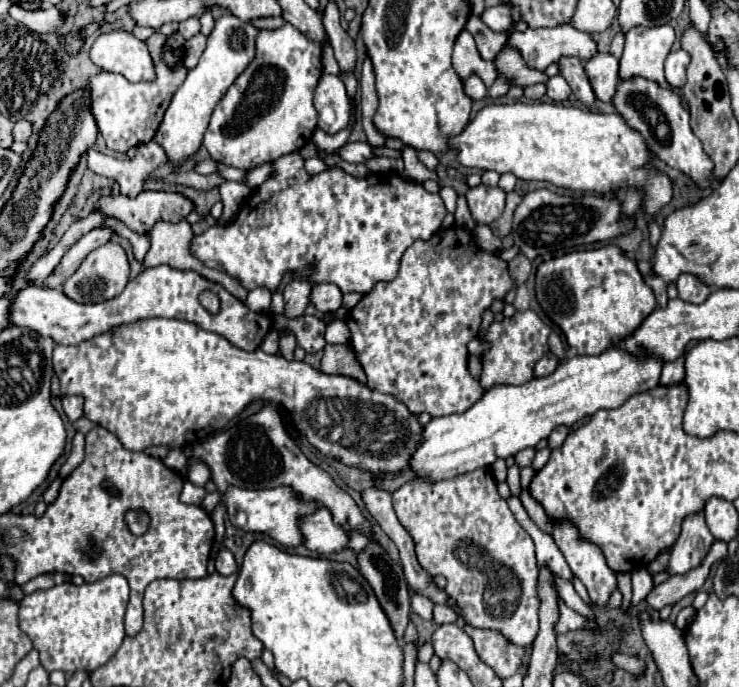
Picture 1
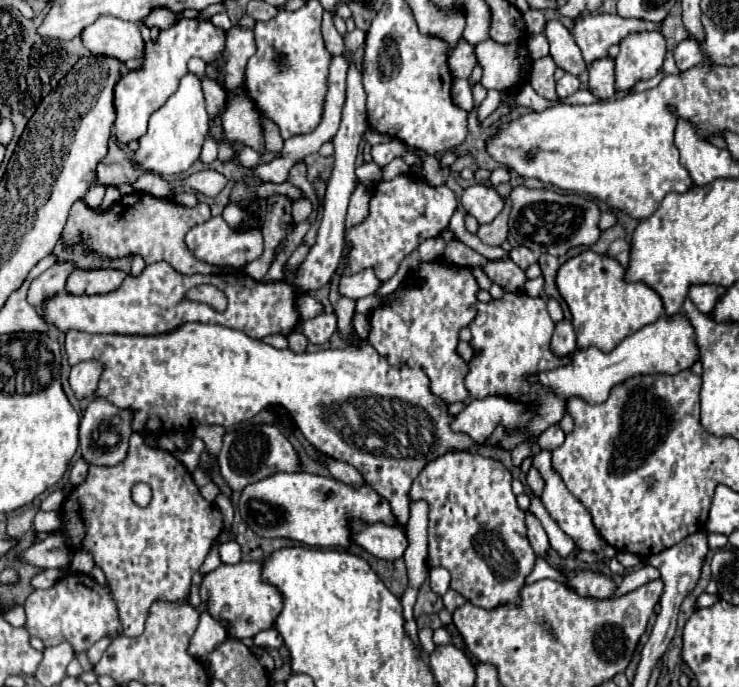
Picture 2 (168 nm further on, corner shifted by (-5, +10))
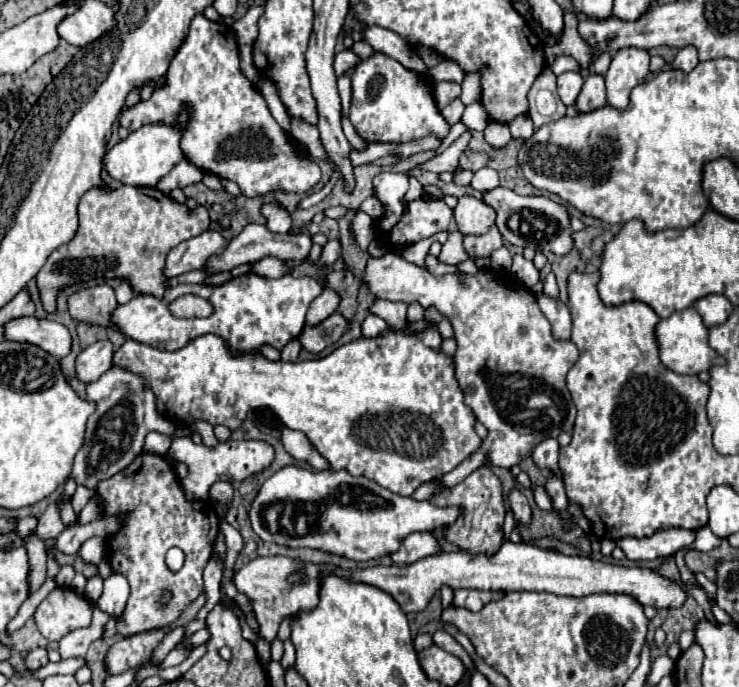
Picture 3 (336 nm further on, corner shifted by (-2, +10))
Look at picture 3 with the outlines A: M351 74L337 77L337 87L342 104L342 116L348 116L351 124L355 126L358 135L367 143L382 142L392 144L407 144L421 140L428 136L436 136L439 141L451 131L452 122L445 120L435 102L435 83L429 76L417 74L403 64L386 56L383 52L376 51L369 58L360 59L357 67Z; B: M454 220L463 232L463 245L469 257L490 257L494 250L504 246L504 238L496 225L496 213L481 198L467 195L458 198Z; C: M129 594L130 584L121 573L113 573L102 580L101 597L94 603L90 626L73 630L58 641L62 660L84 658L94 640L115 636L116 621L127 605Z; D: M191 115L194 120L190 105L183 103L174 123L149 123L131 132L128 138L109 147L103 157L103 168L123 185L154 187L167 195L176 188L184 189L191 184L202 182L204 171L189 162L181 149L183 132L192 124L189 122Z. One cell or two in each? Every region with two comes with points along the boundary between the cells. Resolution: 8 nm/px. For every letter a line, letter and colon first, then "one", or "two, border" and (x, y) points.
A: two, border (350, 74), (351, 98), (348, 111), (349, 116)
B: two, border (495, 223), (483, 233), (464, 235)
C: two, border (94, 605), (107, 615), (107, 621), (101, 632), (102, 638)
D: two, border (185, 159), (181, 159), (153, 186)

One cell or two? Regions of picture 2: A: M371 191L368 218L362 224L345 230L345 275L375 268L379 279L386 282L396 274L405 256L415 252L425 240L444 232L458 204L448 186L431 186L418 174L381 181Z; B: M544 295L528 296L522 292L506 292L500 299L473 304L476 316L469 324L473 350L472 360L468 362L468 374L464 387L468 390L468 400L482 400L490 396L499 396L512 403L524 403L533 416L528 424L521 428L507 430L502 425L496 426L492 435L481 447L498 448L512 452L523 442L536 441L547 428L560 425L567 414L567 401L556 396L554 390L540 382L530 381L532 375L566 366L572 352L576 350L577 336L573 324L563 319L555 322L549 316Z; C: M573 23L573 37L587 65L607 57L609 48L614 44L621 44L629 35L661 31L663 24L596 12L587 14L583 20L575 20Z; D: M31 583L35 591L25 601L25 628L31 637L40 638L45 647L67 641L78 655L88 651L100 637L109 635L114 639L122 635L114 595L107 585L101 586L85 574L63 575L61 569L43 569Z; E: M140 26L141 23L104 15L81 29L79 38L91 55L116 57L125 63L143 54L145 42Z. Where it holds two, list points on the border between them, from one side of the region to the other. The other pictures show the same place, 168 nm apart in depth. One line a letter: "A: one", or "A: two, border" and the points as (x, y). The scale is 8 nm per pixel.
A: one
B: two, border (555, 323), (550, 338), (550, 348), (559, 355), (570, 355)
C: one
D: two, border (63, 575), (50, 587), (35, 589)
E: one

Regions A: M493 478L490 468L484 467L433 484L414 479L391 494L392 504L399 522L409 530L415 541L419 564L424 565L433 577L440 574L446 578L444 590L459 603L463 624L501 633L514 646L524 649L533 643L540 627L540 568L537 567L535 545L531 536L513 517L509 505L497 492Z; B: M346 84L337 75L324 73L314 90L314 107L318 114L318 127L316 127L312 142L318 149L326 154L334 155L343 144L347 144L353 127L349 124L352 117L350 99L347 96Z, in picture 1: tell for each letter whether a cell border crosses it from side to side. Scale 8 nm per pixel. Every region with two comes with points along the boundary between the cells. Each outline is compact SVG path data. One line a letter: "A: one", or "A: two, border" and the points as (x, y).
A: one
B: two, border (348, 122), (345, 127), (333, 134), (327, 133), (321, 127), (317, 127)

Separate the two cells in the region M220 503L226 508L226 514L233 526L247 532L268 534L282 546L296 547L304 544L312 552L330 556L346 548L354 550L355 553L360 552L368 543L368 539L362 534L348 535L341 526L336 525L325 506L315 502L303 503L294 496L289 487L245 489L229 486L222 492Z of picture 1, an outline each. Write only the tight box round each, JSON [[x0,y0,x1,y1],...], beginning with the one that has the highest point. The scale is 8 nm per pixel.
[[220,486,320,547],[298,506,368,556]]

